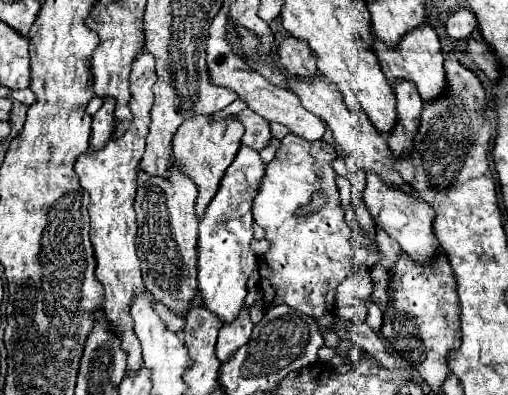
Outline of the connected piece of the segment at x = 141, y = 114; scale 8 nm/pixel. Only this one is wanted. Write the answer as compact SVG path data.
M141 50L141 54L133 62L131 72L131 112L133 120L127 128L127 132L121 138L113 138L107 142L107 146L99 152L81 154L75 172L79 176L79 184L83 190L89 192L89 218L91 218L91 244L95 250L95 276L105 288L105 302L103 312L109 322L109 330L117 334L121 340L121 348L127 354L127 372L139 372L143 366L141 358L141 344L133 332L133 320L129 314L131 298L145 290L139 270L139 260L135 254L135 236L137 236L137 216L133 210L135 194L137 194L137 164L145 152L145 136L149 128L149 110L153 104L153 92L151 86L155 82L155 62L153 56Z

